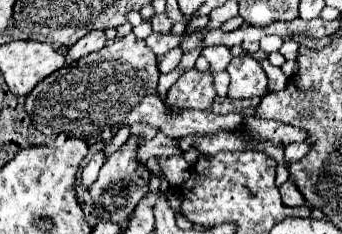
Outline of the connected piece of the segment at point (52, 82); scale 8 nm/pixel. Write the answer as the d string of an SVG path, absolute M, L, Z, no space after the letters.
M130 32L128 36L104 46L100 52L88 54L86 58L80 58L76 62L72 60L64 68L44 78L26 96L26 110L34 126L38 126L44 136L66 134L70 138L84 138L90 144L106 142L114 138L114 134L124 124L134 122L148 122L170 138L238 132L244 126L244 116L240 114L222 116L210 110L182 110L182 114L170 114L156 90L158 76L160 72L154 52L146 46L144 40L138 40Z

